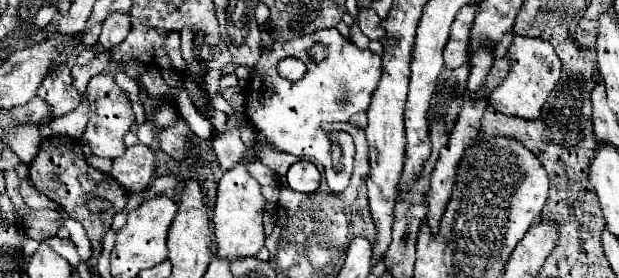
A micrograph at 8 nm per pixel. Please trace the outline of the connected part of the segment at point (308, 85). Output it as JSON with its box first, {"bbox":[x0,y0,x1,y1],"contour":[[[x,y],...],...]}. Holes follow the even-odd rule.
{"bbox":[245,28,381,192],"contour":[[[327,28],[315,32],[311,36],[301,36],[289,42],[275,42],[273,50],[265,50],[259,58],[259,64],[253,70],[253,80],[245,90],[245,110],[249,116],[251,126],[257,134],[265,134],[265,138],[279,150],[297,154],[297,156],[311,156],[323,164],[327,186],[331,192],[343,192],[347,188],[351,170],[353,170],[353,139],[346,132],[325,133],[321,130],[323,122],[349,122],[355,112],[363,112],[369,108],[371,96],[377,88],[381,78],[381,56],[371,50],[359,50],[345,40],[337,30]],[[315,44],[327,46],[327,56],[321,62],[313,62],[309,58],[309,48]],[[295,56],[305,62],[307,74],[299,82],[283,80],[277,74],[279,60]],[[339,98],[347,98],[347,104],[341,104]],[[335,141],[342,148],[343,168],[338,172],[331,160],[331,144]]]}

